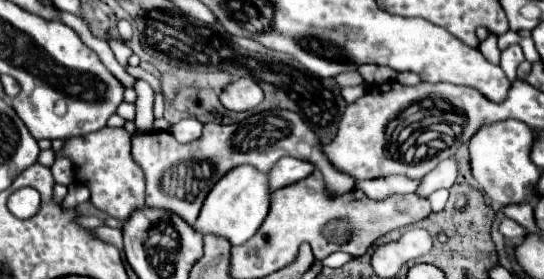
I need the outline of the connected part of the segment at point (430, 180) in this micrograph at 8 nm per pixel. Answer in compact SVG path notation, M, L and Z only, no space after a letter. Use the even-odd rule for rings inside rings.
M451 156L451 158L443 160L435 170L431 170L431 172L421 180L421 186L419 186L417 194L425 198L425 196L429 196L433 190L451 188L455 180L457 180L457 160Z

